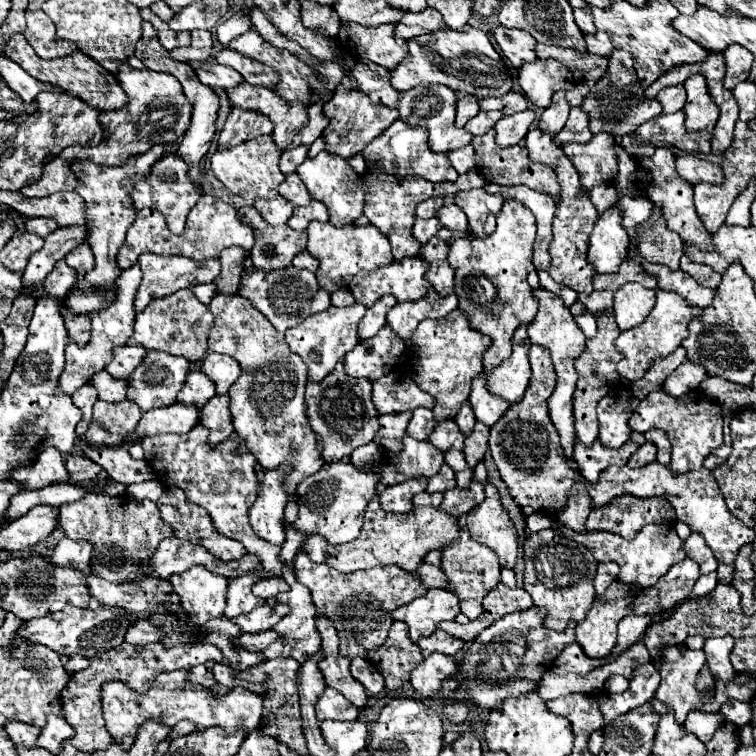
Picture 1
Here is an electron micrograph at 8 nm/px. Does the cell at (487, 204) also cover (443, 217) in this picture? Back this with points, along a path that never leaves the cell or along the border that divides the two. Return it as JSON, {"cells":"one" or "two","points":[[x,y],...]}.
{"cells":"two","points":[[451,201],[459,205],[460,209],[466,214],[469,230],[471,231],[470,235]]}

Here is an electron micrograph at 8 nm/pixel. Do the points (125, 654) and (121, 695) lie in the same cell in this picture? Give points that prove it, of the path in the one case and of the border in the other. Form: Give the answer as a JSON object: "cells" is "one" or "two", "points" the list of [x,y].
{"cells":"two","points":[[103,716],[101,690],[104,683],[120,682],[141,696],[144,696],[150,689]]}

